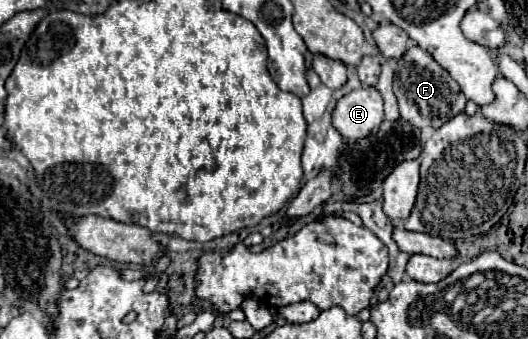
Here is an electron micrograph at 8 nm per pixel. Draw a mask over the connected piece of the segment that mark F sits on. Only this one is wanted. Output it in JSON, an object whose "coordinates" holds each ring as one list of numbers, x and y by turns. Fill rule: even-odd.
{"coordinates":[[409,46,407,52,395,64,395,80,393,92,399,100,401,118,411,122,417,128,439,128,447,120,455,118,459,112,465,110,465,96,459,84,451,78,447,70,443,70,431,54,421,50,419,46]]}

